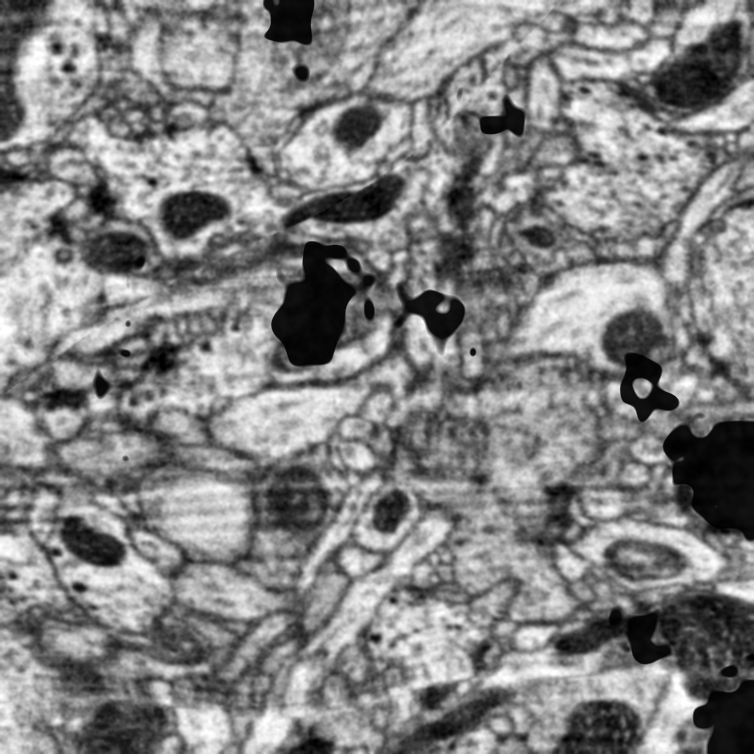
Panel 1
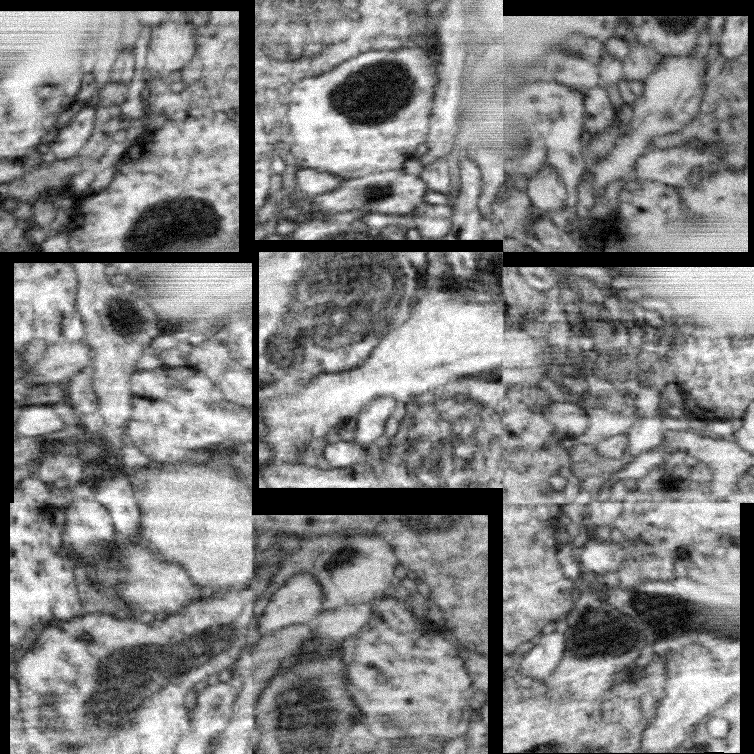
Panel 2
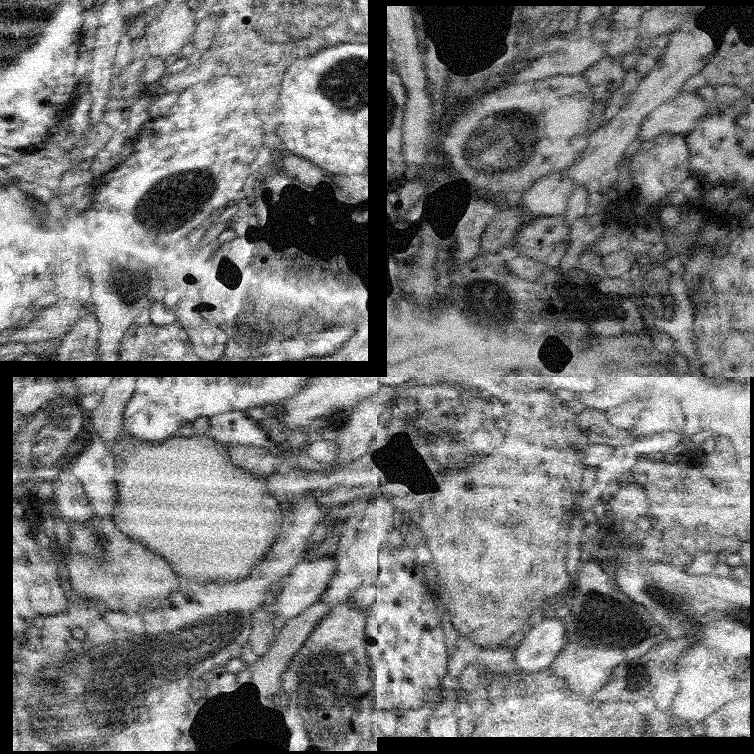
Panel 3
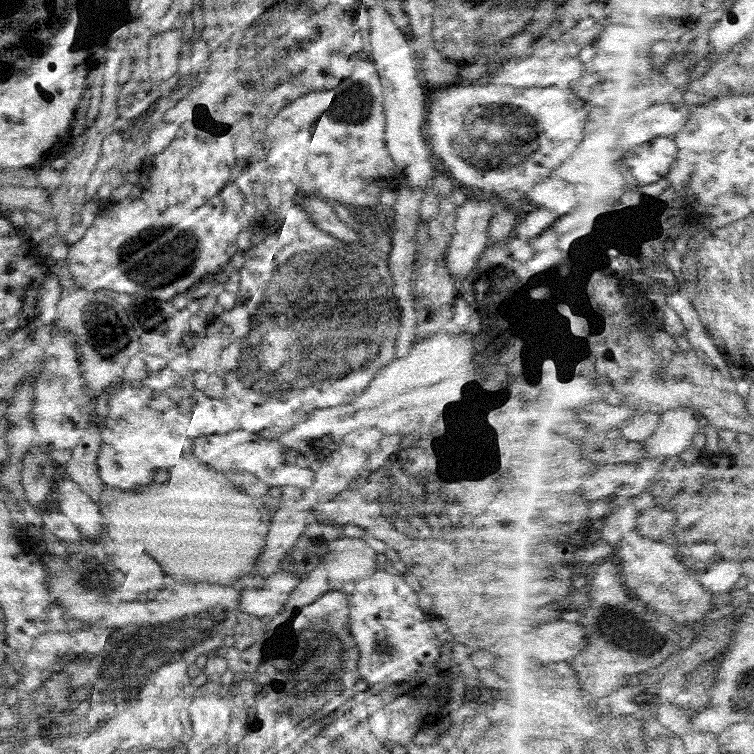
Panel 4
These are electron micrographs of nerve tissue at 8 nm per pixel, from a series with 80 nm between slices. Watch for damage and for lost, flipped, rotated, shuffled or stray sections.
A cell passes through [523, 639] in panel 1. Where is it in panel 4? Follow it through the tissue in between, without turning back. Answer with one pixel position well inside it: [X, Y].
[557, 642]

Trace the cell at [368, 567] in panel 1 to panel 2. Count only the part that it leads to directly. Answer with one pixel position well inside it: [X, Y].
[299, 601]

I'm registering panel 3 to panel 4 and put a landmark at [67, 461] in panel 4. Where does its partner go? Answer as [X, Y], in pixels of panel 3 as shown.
[93, 414]

